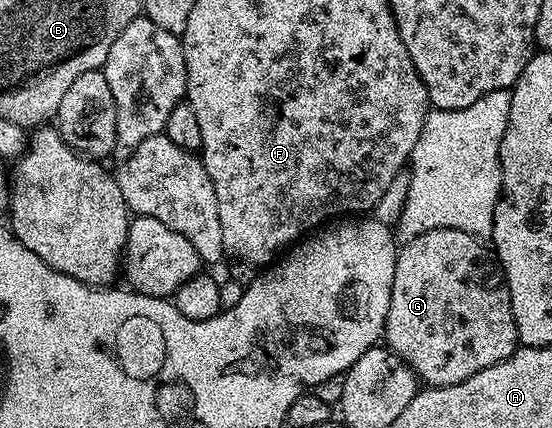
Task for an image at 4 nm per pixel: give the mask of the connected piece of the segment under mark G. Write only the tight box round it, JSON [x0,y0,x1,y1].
[383,228,519,388]

